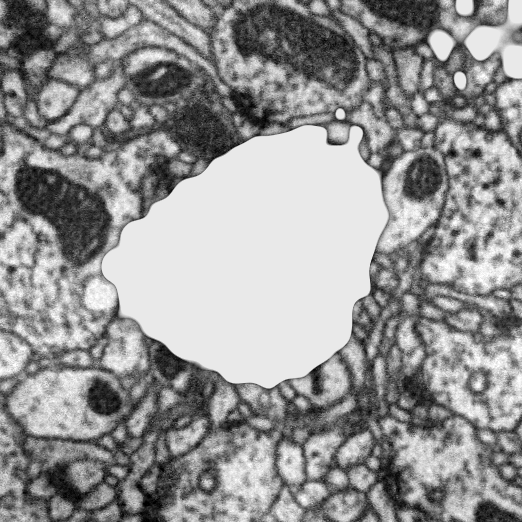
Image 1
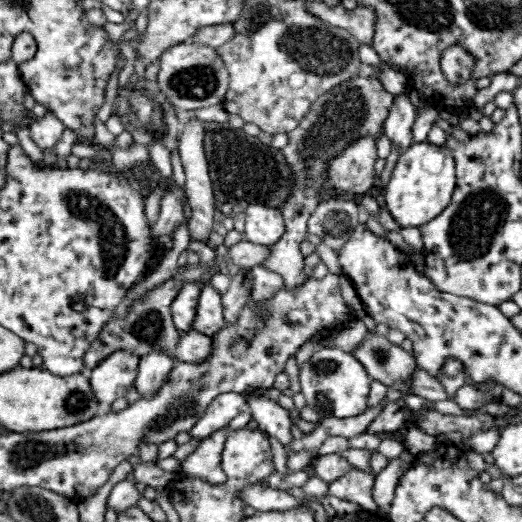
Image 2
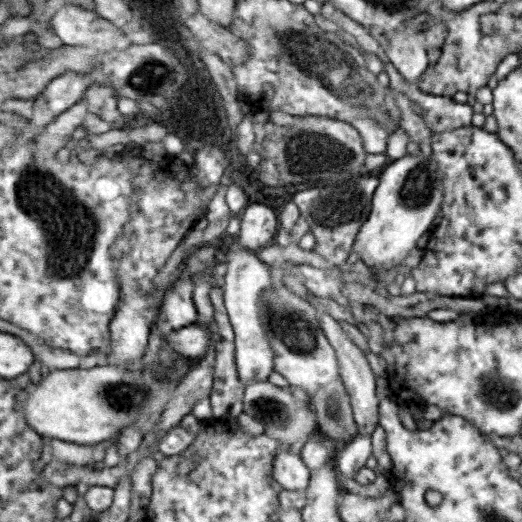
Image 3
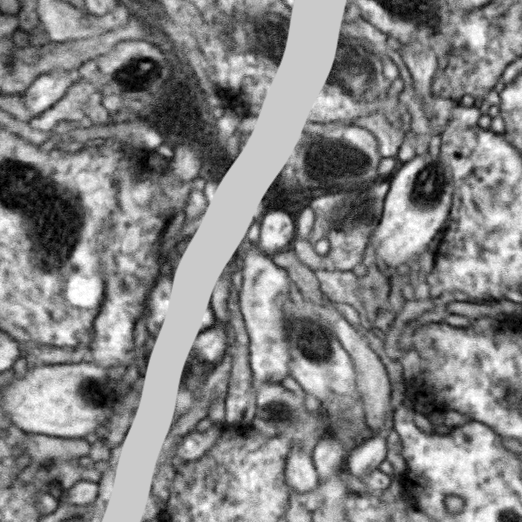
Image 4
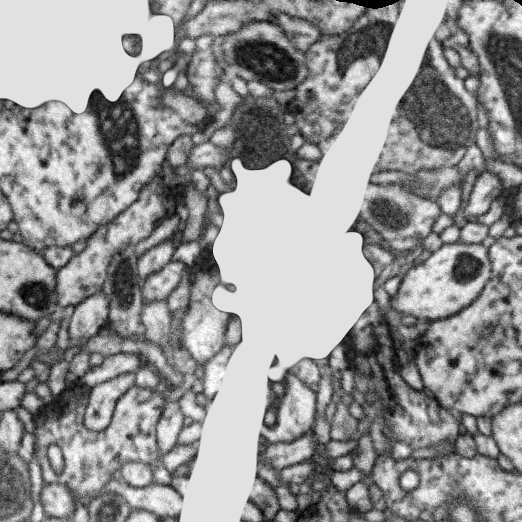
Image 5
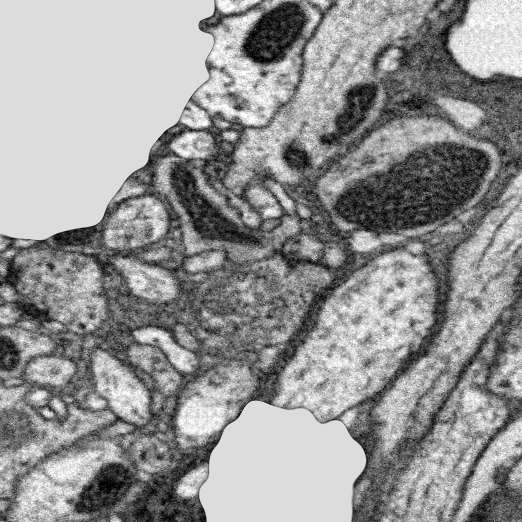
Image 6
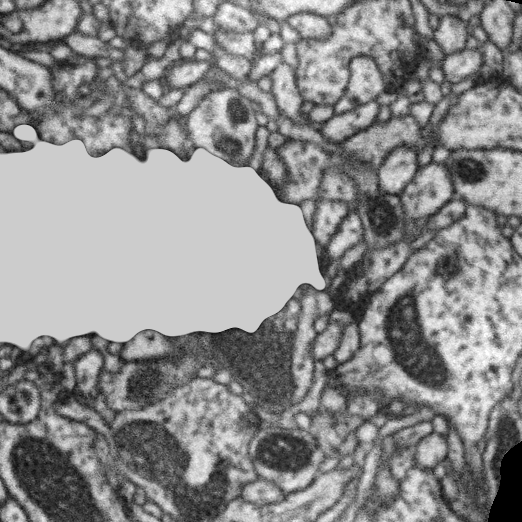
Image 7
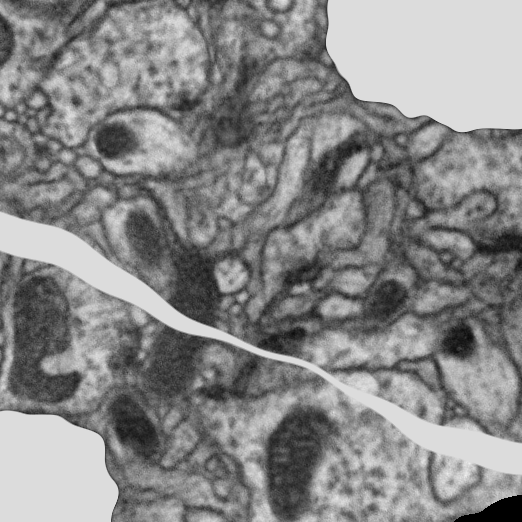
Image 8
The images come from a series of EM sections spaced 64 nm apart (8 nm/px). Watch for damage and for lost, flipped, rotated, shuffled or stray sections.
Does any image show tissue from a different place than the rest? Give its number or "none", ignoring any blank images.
6

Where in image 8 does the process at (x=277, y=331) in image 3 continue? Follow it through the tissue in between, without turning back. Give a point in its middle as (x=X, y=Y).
(x=341, y=145)

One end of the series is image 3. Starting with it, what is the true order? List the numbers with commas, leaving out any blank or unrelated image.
3, 4, 1, 8, 5, 7, 2

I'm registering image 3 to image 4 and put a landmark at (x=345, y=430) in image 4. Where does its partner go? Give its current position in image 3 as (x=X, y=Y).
(x=333, y=426)

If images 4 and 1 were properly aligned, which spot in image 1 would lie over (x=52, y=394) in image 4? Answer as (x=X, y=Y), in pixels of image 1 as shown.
(x=66, y=398)

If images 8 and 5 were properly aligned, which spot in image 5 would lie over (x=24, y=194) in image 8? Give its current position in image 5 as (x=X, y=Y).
(x=509, y=173)

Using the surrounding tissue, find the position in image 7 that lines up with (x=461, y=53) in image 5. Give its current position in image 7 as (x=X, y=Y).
(x=146, y=516)

